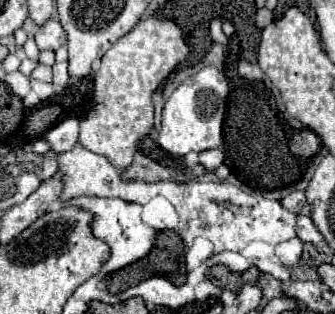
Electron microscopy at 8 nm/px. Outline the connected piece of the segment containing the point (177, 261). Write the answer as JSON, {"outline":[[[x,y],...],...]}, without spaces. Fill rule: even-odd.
{"outline":[[[170,229],[160,231],[156,235],[152,251],[146,257],[142,257],[136,265],[128,265],[120,271],[106,275],[106,285],[110,287],[110,291],[122,293],[124,289],[138,285],[152,275],[166,275],[174,285],[180,285],[186,279],[184,253],[186,253],[186,247],[174,231]],[[134,275],[136,275],[136,281],[134,281]]]}

